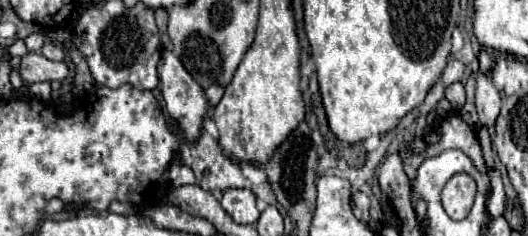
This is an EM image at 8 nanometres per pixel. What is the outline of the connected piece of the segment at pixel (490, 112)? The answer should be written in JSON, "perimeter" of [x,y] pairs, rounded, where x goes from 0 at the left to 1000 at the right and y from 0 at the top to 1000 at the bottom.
{"perimeter":[[[905,314],[902,331],[902,466],[909,492],[913,534],[920,542],[936,542],[939,500],[947,483],[947,398],[939,381],[939,364],[932,356],[932,339],[917,314]]]}

